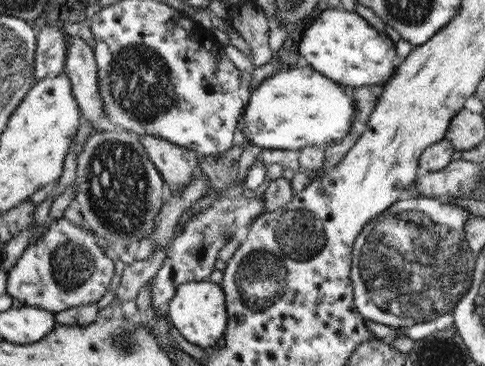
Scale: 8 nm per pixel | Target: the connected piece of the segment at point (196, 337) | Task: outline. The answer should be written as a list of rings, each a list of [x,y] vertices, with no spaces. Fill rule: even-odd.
[[[210,280],[187,282],[178,287],[167,303],[166,314],[182,337],[204,350],[212,349],[227,329],[228,313],[222,289]]]

